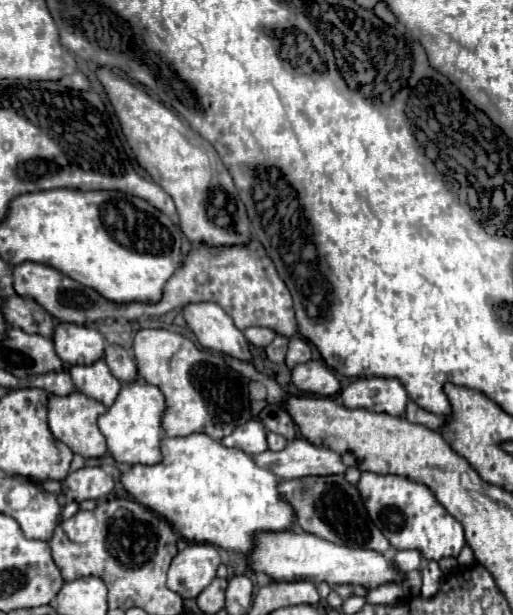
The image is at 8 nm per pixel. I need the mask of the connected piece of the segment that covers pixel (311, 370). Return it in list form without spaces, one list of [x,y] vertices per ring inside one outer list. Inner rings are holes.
[[[308,361],[292,369],[292,381],[300,391],[314,393],[320,397],[336,395],[342,385],[336,375],[322,361]]]

